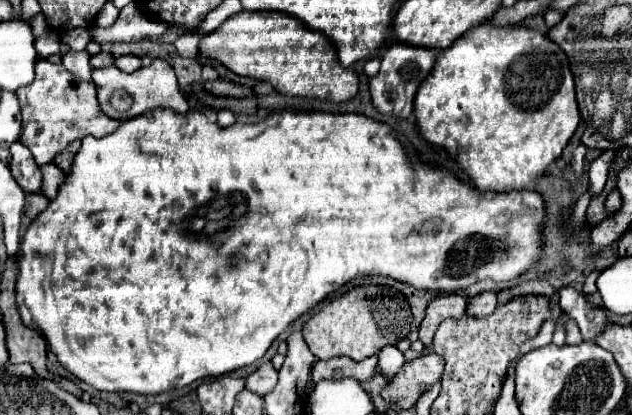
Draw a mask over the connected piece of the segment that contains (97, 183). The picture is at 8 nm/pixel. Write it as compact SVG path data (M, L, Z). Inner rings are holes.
M158 108L122 122L118 130L108 136L86 136L82 140L58 196L30 224L22 238L18 272L20 290L16 286L16 302L20 304L24 324L40 328L58 362L76 378L106 392L162 394L188 386L194 380L216 378L260 360L272 340L276 340L294 320L316 308L318 302L340 286L362 276L386 276L416 290L434 290L442 294L466 290L480 280L494 280L496 284L512 282L540 262L544 252L544 218L546 204L542 194L534 190L480 192L446 168L430 166L420 160L412 162L404 146L390 136L390 126L364 114L298 112L286 108L256 124L236 122L228 128L220 128L198 110L178 114L174 110Z

